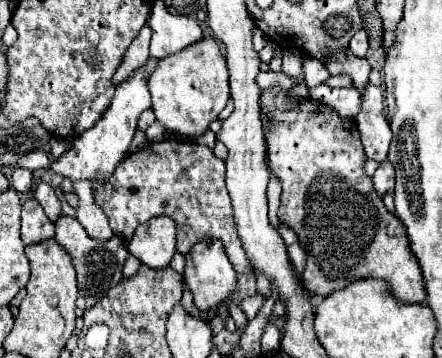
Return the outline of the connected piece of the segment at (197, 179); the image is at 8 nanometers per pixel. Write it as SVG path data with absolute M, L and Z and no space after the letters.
M177 137L147 143L123 159L107 183L97 183L93 197L105 211L113 233L125 241L133 237L137 225L157 215L169 215L177 223L179 253L187 255L189 249L203 239L219 239L235 271L243 275L253 273L253 269L249 269L249 257L245 257L245 249L241 249L237 227L233 225L233 207L225 189L225 163L205 145L185 143Z

